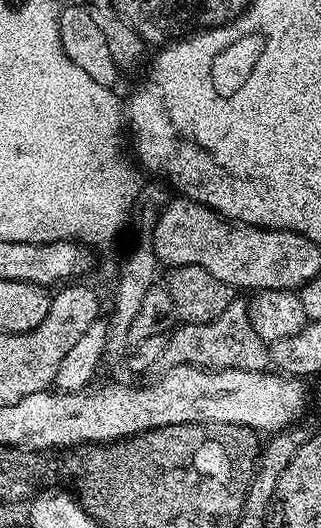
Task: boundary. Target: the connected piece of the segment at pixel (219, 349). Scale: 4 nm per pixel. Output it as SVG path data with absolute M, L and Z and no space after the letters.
M233 299L230 307L212 319L210 323L193 325L177 324L167 334L167 360L172 365L198 365L201 369L255 369L264 371L270 365L270 349L258 331L254 331L252 316L248 313L248 301Z

